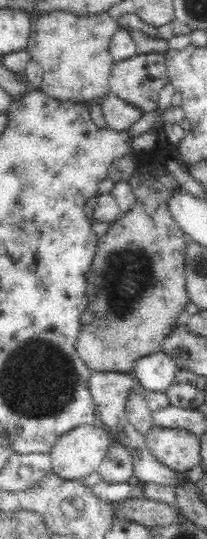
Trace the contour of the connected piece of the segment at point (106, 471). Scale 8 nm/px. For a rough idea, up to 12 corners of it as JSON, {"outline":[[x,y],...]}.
{"outline":[[112,442],[97,472],[106,483],[128,482],[131,452]]}

